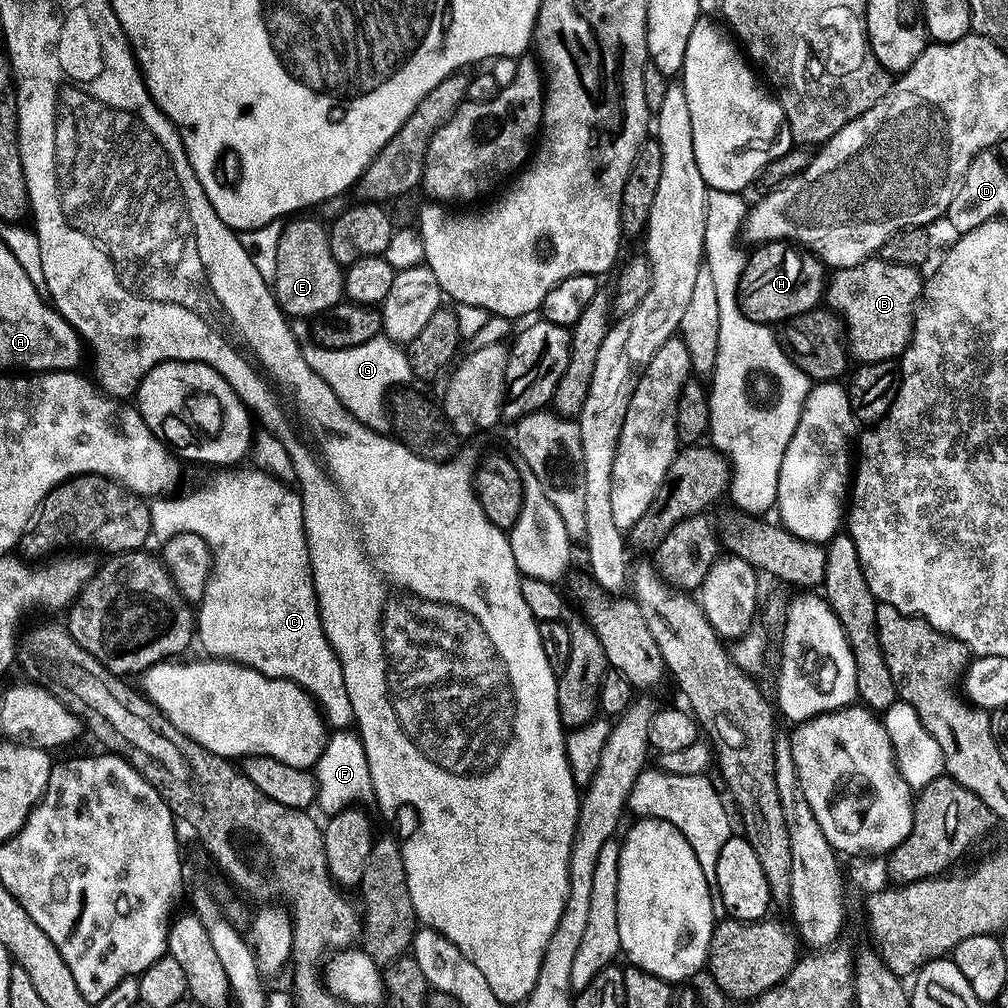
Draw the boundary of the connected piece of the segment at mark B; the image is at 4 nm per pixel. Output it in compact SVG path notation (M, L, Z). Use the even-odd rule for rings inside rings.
M869 258L849 268L837 268L826 280L826 304L844 324L848 350L853 361L860 364L895 361L903 356L912 342L912 323L916 321L918 305L922 300L925 281L919 271L910 266Z

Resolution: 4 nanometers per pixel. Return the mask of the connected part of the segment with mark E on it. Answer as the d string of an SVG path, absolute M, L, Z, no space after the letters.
M292 218L283 225L278 239L277 270L270 287L285 316L319 318L345 299L344 268L330 250L328 228L313 218L300 219L304 218Z

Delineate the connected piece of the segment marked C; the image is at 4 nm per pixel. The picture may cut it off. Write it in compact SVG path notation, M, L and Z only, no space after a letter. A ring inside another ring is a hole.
M253 466L244 467L239 467L237 470L219 471L222 473L214 477L209 484L204 484L201 488L196 488L193 492L186 493L185 496L168 494L163 498L153 499L150 504L152 509L152 536L155 539L158 538L157 541L163 542L174 538L174 534L198 534L198 538L205 539L206 544L212 548L210 580L206 584L206 594L200 599L198 611L195 613L195 635L198 637L198 644L204 647L203 655L205 657L244 664L247 668L253 668L262 674L273 676L279 680L293 680L295 684L300 685L316 701L325 721L333 729L347 729L353 723L352 707L350 706L350 698L346 694L346 682L342 678L342 666L338 662L336 652L330 646L330 642L322 630L320 611L316 605L316 591L312 585L312 568L308 564L308 547L306 546L304 515L302 514L302 502L300 501L299 491L295 487L286 485L282 481L276 480L272 475L268 475Z

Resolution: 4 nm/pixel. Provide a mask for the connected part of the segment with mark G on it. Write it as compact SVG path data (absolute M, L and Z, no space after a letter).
M383 334L370 338L370 342L362 342L362 346L342 350L321 348L315 342L309 344L304 348L306 362L331 386L334 394L338 394L346 410L350 410L350 414L354 414L354 418L358 418L366 426L377 430L387 429L390 412L386 401L390 393L407 385L404 384L407 380L413 379L407 351Z

